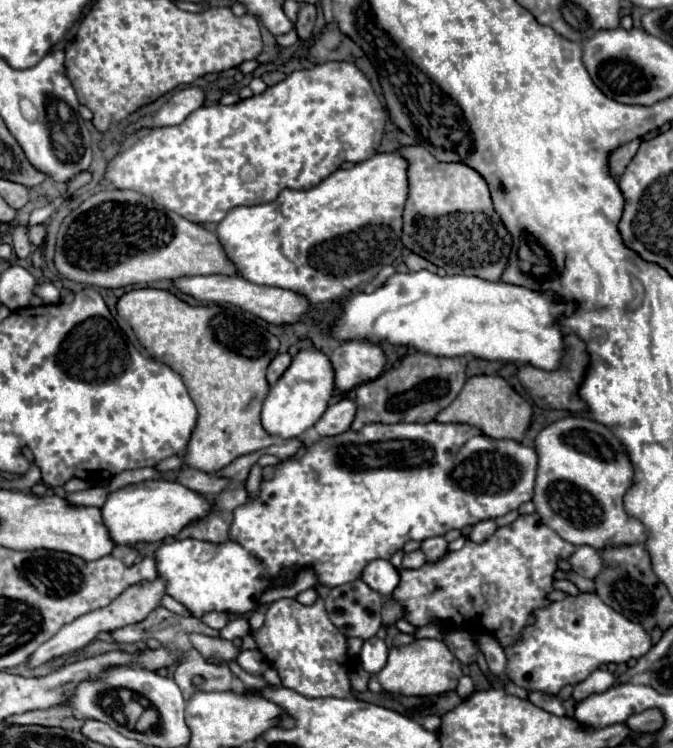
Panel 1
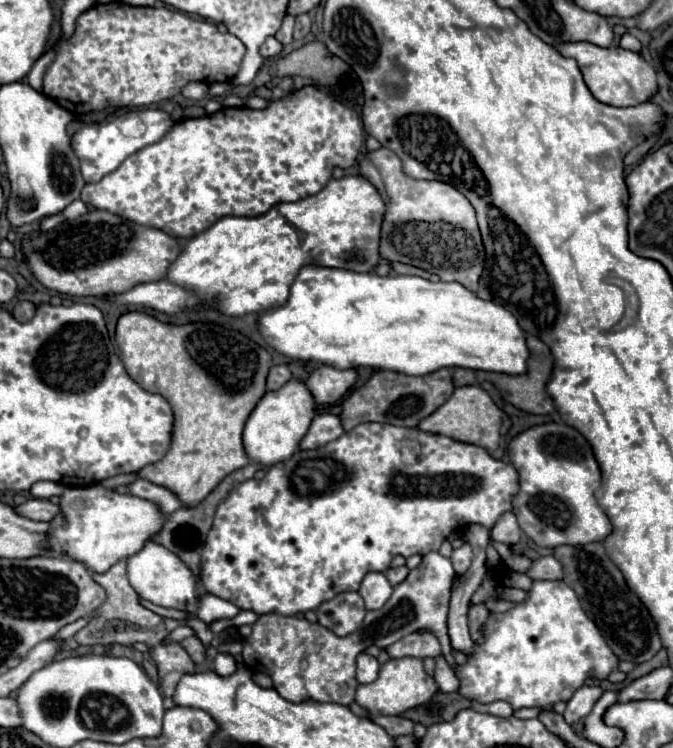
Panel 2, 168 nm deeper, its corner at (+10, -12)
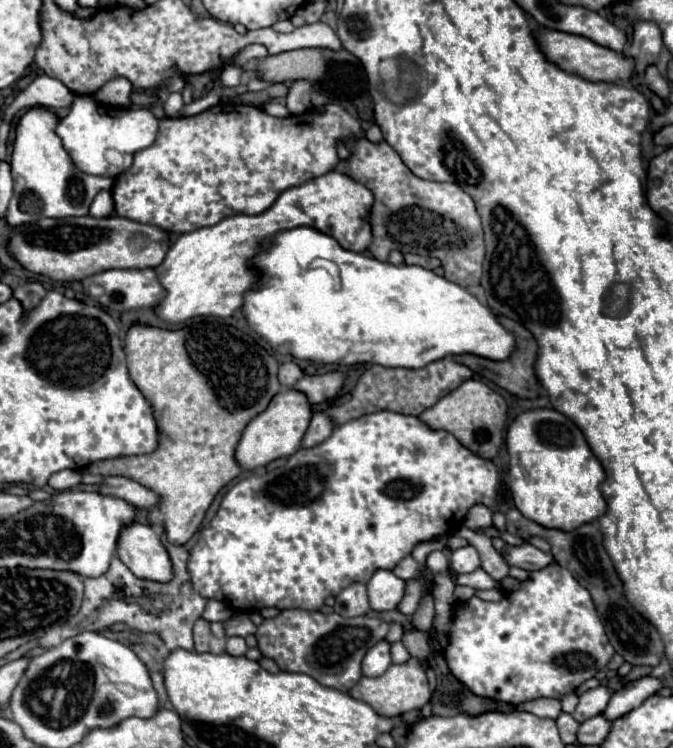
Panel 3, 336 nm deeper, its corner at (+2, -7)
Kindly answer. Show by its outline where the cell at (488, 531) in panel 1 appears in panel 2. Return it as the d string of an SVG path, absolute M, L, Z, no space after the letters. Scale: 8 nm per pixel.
M464 544L462 548L456 548L452 552L450 560L452 560L456 576L462 576L470 568L470 562L472 562L472 548L470 548L470 544Z

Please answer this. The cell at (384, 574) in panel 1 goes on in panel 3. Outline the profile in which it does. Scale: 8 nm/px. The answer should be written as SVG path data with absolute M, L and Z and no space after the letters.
M376 571L368 581L368 599L374 611L392 611L404 595L404 581L392 571Z

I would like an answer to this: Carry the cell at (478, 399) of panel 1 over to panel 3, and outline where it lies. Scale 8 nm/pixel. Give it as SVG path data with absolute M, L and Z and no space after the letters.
M468 379L456 391L442 397L434 407L426 409L420 419L432 429L444 429L452 433L464 447L484 459L496 459L502 447L502 431L508 417L508 405L502 395L492 391L478 379Z

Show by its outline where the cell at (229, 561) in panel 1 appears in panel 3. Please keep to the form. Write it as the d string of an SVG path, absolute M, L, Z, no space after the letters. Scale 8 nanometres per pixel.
M126 525L120 533L118 555L122 563L140 579L168 583L174 577L172 559L160 535L150 525Z

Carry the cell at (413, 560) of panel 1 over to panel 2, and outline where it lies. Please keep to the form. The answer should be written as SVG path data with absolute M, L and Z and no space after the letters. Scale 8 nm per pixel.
M400 566L400 568L388 568L384 574L386 574L386 578L390 580L390 584L396 586L396 584L400 584L400 582L408 576L408 568L406 568L406 566Z

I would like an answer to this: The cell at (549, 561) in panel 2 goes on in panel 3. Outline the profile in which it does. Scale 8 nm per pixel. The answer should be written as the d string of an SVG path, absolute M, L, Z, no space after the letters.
M524 543L520 547L506 547L504 559L508 565L514 565L514 567L520 567L526 571L538 571L538 569L554 563L552 553L544 553L536 547L532 547L530 543Z

